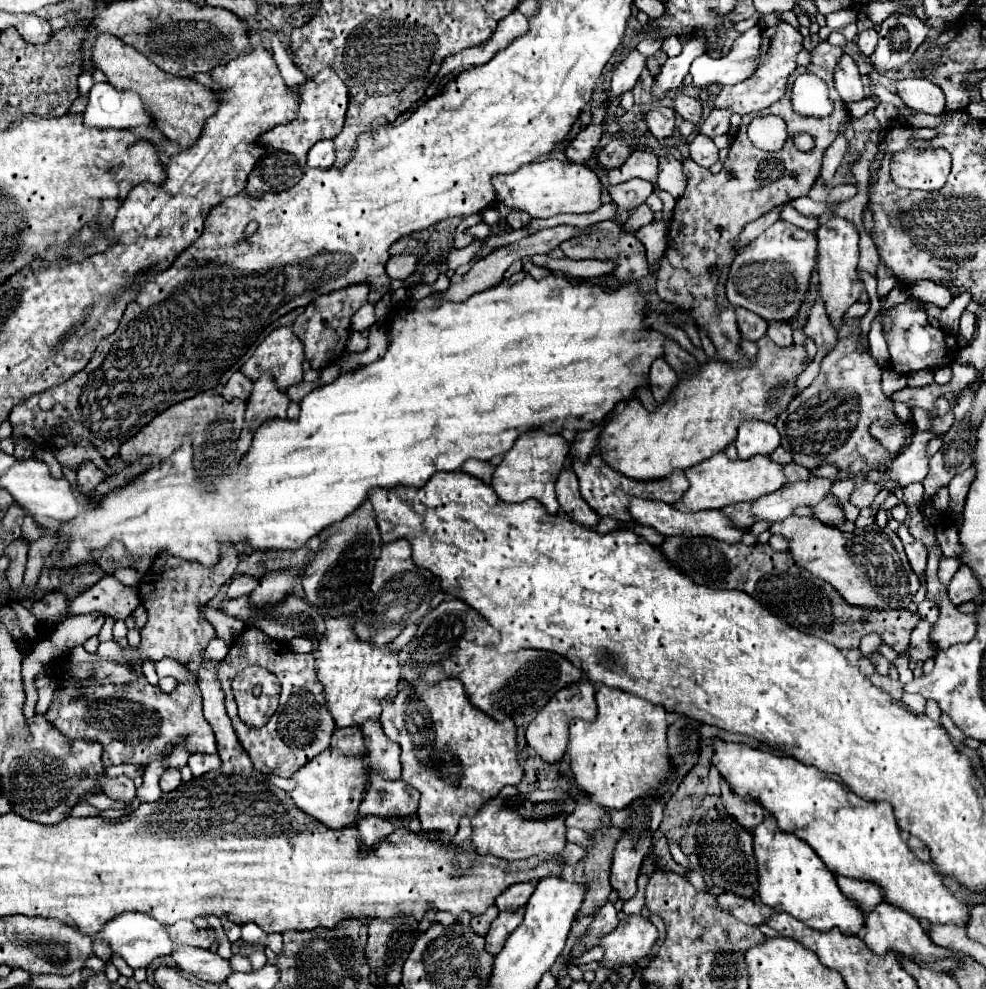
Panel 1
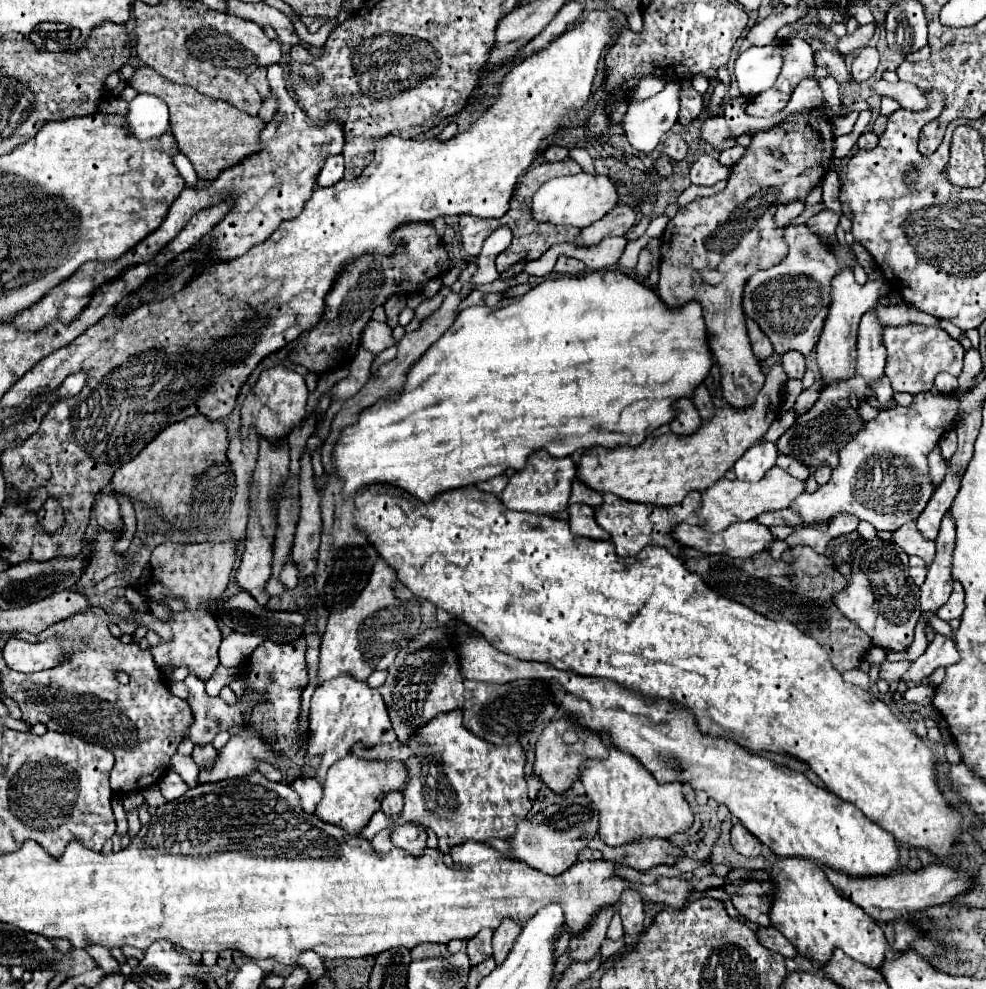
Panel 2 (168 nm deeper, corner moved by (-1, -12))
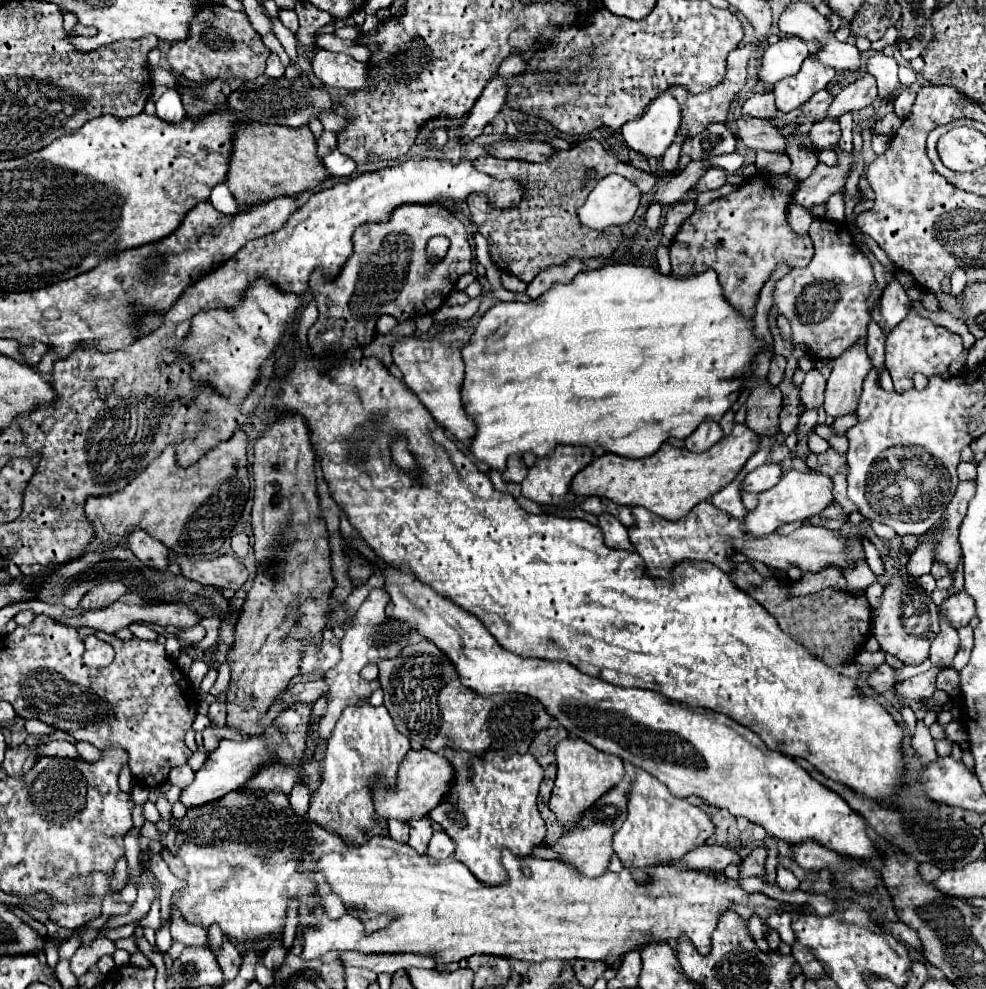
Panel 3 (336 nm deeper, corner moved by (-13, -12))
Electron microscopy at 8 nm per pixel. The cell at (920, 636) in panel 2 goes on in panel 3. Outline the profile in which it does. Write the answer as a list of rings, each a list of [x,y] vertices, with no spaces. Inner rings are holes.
[[[921,663],[921,665],[917,665],[917,667],[909,667],[909,665],[905,665],[905,667],[901,667],[901,669],[897,669],[897,681],[905,681],[905,679],[909,679],[909,677],[915,677],[915,675],[919,675],[919,673],[925,673],[925,663]]]

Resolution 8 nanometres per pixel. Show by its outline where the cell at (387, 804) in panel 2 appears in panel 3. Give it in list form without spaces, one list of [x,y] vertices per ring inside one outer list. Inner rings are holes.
[[[427,817],[419,819],[419,821],[409,821],[411,825],[411,837],[409,837],[409,845],[419,853],[419,855],[427,855],[427,841],[433,835],[431,829],[431,821]]]

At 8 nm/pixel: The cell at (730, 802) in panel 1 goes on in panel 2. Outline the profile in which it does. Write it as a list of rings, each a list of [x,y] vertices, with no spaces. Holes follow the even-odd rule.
[[[735,823],[731,829],[731,845],[745,857],[755,857],[763,851],[763,843],[755,835],[751,835],[741,823]]]

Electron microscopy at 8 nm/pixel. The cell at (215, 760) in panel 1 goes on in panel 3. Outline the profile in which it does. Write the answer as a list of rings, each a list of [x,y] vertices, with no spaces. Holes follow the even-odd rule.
[[[221,691],[215,699],[215,703],[211,703],[211,707],[209,707],[211,725],[219,725],[219,727],[225,725],[225,695],[227,695],[227,691]]]

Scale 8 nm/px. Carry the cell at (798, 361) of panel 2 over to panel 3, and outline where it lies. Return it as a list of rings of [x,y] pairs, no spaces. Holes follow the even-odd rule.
[[[817,369],[807,371],[805,381],[801,385],[801,403],[805,409],[819,409],[823,405],[825,385],[827,385],[827,381]]]

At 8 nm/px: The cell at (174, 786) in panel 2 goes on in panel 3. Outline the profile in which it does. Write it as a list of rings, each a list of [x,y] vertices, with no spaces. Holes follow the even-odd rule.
[[[181,765],[179,769],[171,769],[171,773],[169,773],[169,781],[171,781],[173,785],[185,789],[185,787],[191,785],[191,781],[193,781],[191,773],[193,773],[193,769],[191,769],[189,765]]]

